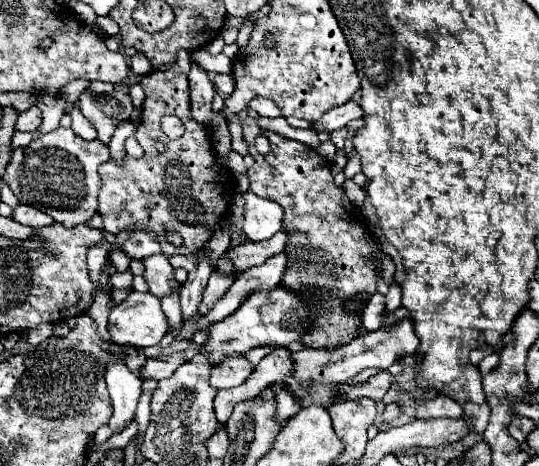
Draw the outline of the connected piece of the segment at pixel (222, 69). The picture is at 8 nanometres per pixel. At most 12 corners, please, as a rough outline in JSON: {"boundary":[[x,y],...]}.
{"boundary":[[192,51],[206,71],[232,73],[232,59],[224,53],[212,57],[208,51]]}

